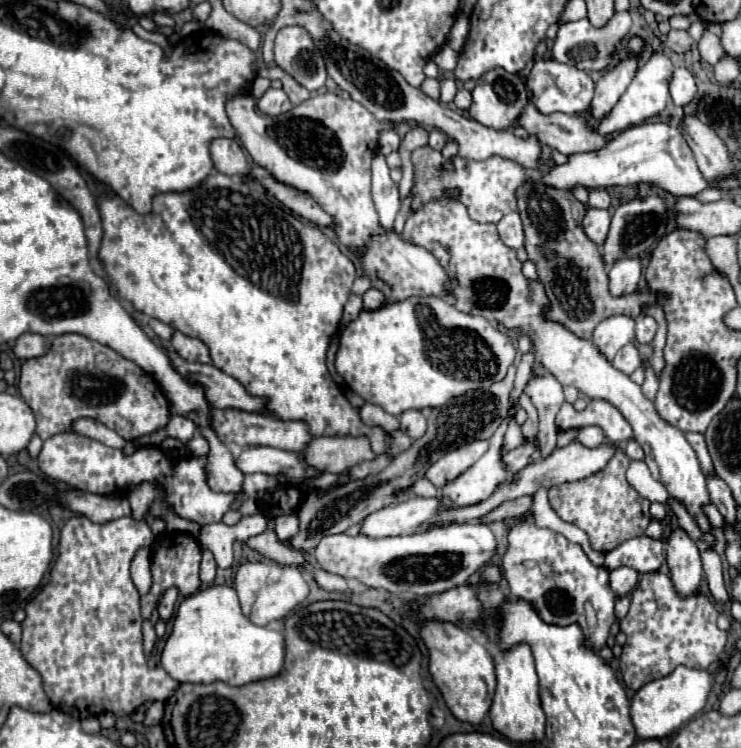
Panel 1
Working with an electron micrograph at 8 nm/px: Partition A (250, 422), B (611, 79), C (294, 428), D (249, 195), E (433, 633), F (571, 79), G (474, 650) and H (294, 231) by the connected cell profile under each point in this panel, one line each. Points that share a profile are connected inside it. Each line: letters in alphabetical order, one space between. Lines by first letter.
A C
B
D H
E G
F

